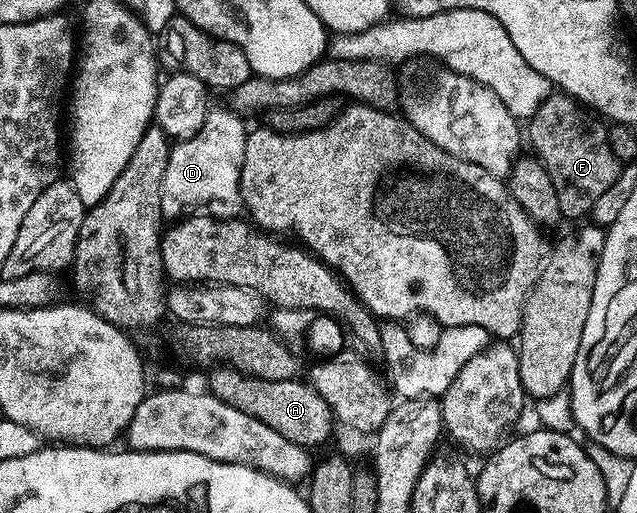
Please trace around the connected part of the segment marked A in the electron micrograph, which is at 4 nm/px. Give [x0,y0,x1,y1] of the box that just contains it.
[207,364,332,448]

